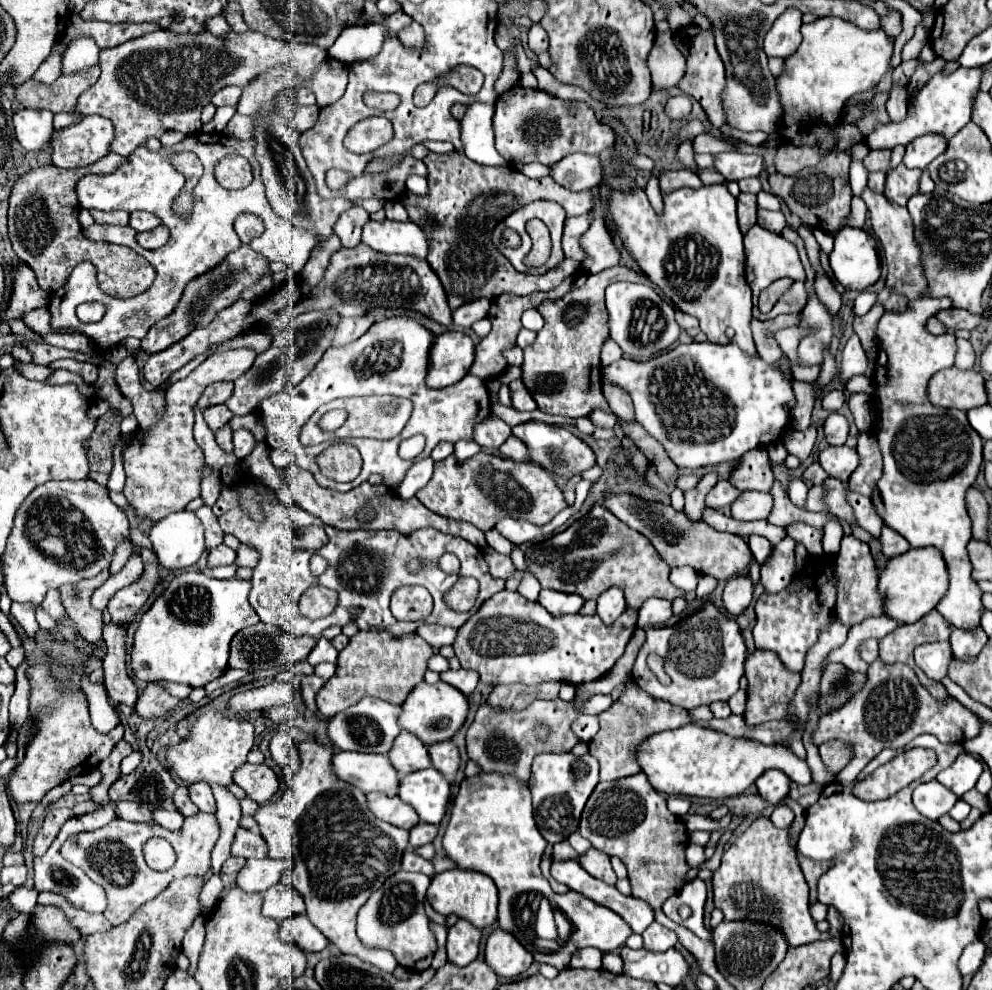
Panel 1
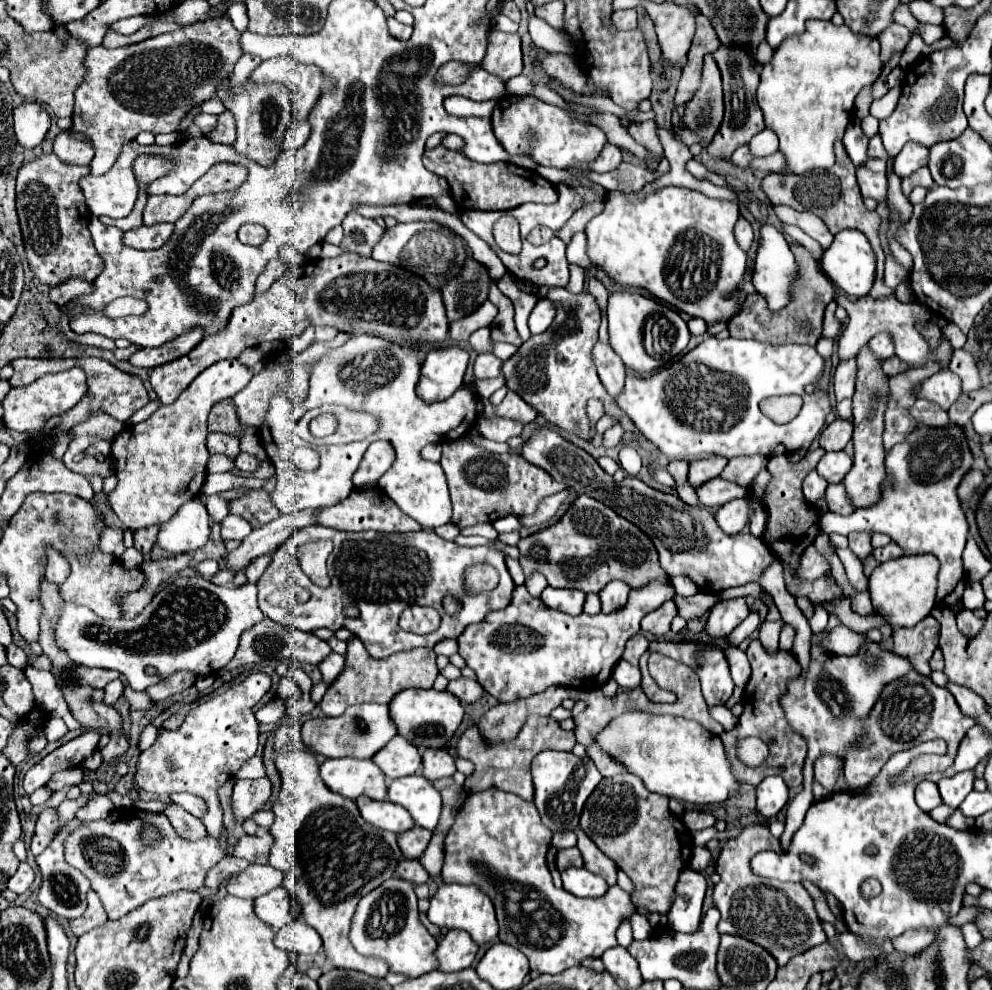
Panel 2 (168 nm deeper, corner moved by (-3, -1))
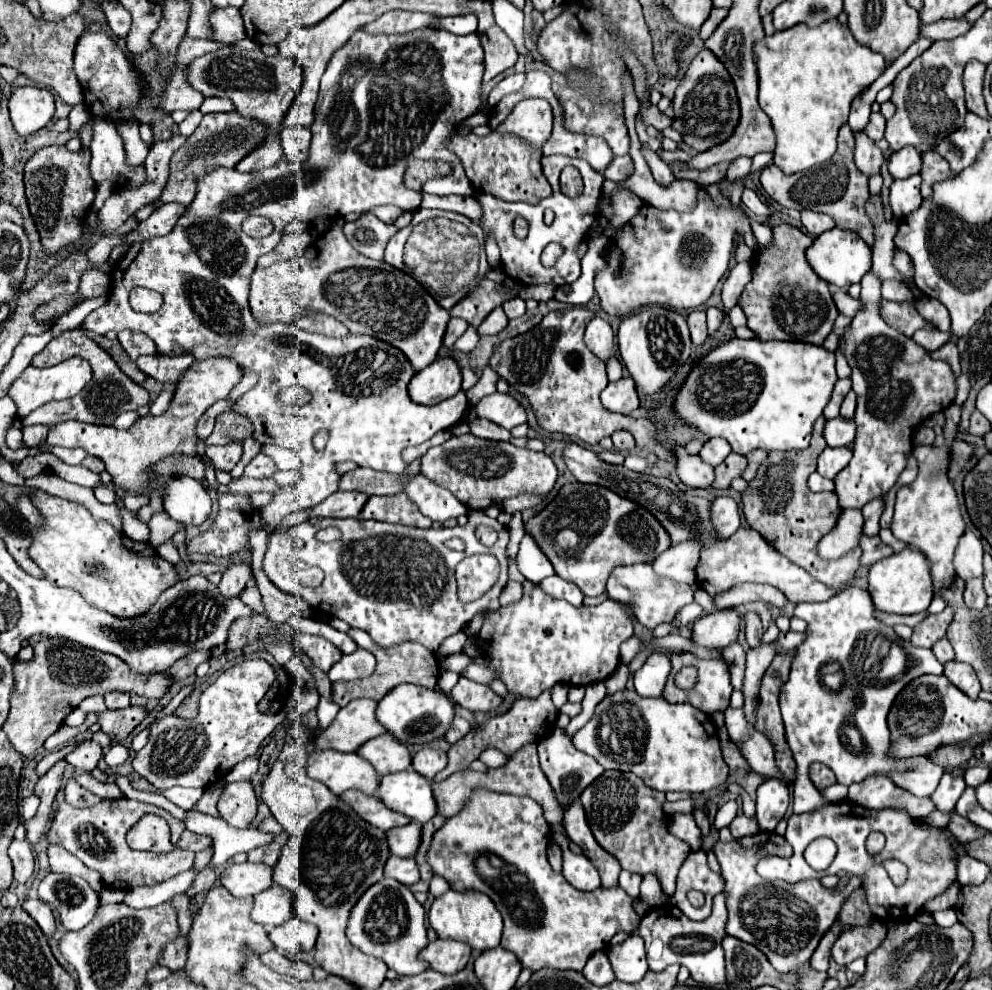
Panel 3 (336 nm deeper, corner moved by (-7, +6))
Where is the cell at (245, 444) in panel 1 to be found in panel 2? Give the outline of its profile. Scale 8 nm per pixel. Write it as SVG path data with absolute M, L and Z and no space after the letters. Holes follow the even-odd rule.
M240 451L238 457L236 457L236 467L242 469L242 471L246 471L246 473L256 471L258 465L260 465L260 461L258 461L254 455L248 455L248 453L244 453L244 451Z

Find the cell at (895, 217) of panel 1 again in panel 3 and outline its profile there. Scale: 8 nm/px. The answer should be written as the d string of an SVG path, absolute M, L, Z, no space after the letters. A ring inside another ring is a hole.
M856 132L856 154L854 154L858 170L862 170L866 176L872 176L880 172L880 166L884 164L882 150L864 134Z

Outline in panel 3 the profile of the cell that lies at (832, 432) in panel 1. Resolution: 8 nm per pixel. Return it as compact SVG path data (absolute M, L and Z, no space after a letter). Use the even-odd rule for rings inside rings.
M842 416L828 420L824 426L824 438L828 446L848 446L856 438L856 424L854 420L846 420Z

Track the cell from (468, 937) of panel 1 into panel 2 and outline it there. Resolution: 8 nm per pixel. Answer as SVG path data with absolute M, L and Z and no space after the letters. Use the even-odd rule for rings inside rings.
M452 929L444 935L444 939L438 943L436 957L440 961L442 971L462 971L474 963L474 957L478 953L478 943L460 929Z

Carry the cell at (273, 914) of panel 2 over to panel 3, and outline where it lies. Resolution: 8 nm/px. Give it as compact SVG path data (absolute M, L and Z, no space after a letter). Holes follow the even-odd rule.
M272 884L268 890L254 896L254 908L250 918L266 928L284 924L292 916L292 894L290 890Z

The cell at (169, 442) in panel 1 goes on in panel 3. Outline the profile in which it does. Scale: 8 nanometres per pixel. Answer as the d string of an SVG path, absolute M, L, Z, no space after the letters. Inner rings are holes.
M208 358L202 362L194 362L186 374L178 380L178 386L174 390L172 402L168 410L158 418L138 418L138 422L130 430L116 430L114 426L94 426L94 424L82 424L76 420L60 422L56 424L46 442L52 446L64 446L64 448L84 448L90 456L100 458L106 464L106 470L114 478L114 486L118 492L134 490L140 494L146 494L146 484L154 480L154 488L160 492L166 478L154 476L146 472L154 462L166 458L176 452L181 454L194 455L196 445L199 441L197 434L194 434L194 426L198 418L218 400L224 400L230 390L240 382L242 370L236 362L230 362L230 358Z

